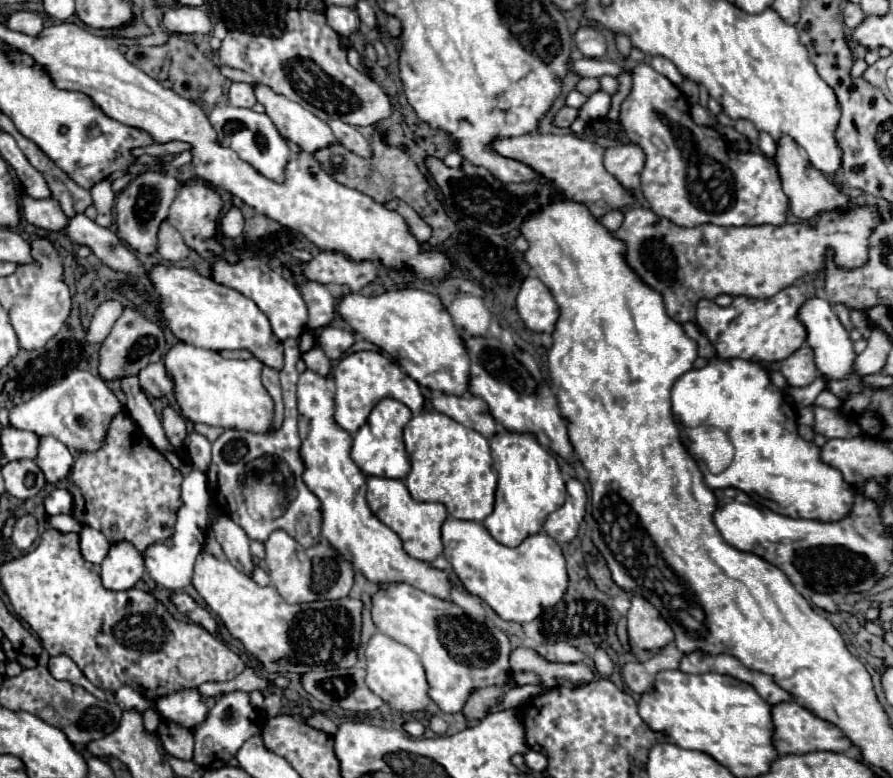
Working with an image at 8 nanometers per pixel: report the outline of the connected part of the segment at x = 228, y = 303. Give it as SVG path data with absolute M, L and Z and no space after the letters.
M155 265L149 269L151 291L157 293L163 319L167 327L185 343L223 351L223 349L247 349L257 357L263 365L281 371L283 365L283 349L281 341L275 337L269 319L265 313L251 301L249 297L241 295L235 289L215 283L211 277L201 277L195 271L173 267L173 265Z

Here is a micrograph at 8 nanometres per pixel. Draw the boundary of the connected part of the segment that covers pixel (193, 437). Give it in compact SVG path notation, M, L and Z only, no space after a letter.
M191 431L189 439L187 439L187 453L189 453L195 469L201 469L203 473L209 469L209 463L211 463L211 443L203 435Z

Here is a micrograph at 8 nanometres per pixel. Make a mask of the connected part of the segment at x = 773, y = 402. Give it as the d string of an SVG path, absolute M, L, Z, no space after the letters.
M711 359L709 365L687 371L673 385L671 405L675 419L679 419L683 427L709 425L731 433L735 457L723 473L713 475L711 489L735 487L757 493L783 505L789 517L839 521L851 513L855 489L837 469L821 461L815 443L805 441L795 433L797 411L785 401L781 389L771 383L769 371L759 363L745 359Z

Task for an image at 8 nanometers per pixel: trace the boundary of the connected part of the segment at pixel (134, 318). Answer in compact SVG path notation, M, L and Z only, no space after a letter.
M125 307L123 315L117 319L111 333L107 335L107 339L101 345L99 375L105 381L119 379L119 377L125 377L129 373L137 375L139 369L143 369L147 363L159 361L161 355L165 355L165 351L167 351L167 341L165 341L165 335L163 335L161 327L157 323L149 321L147 317L143 317L137 309Z

